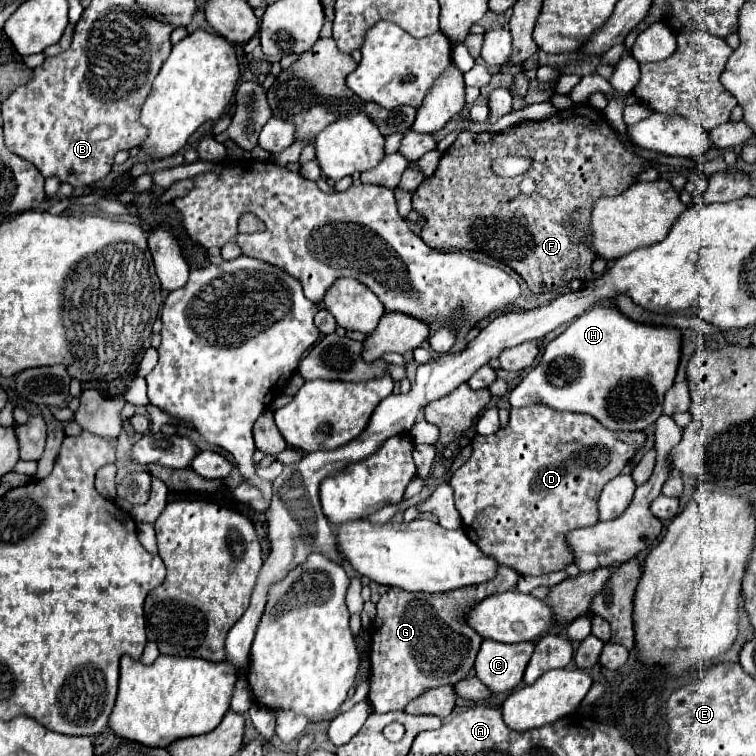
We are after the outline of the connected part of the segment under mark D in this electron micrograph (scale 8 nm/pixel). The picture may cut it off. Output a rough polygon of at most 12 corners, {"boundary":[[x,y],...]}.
{"boundary":[[511,409],[449,481],[463,531],[521,575],[565,535],[641,431]]}

